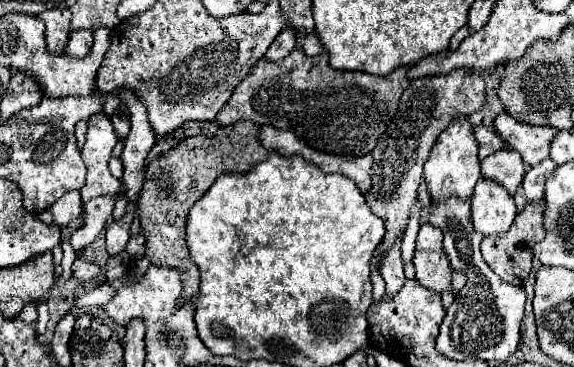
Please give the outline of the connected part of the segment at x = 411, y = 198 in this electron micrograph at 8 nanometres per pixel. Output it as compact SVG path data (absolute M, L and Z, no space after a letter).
M454 69L446 75L420 77L410 81L408 89L402 93L396 117L384 131L384 137L376 143L374 167L372 167L372 189L366 193L366 203L372 213L386 223L386 237L382 241L382 257L394 245L396 237L404 233L410 217L410 209L416 201L416 191L422 179L422 167L430 155L432 145L438 135L452 123L454 117L470 115L478 111L484 101L484 79L468 69Z

